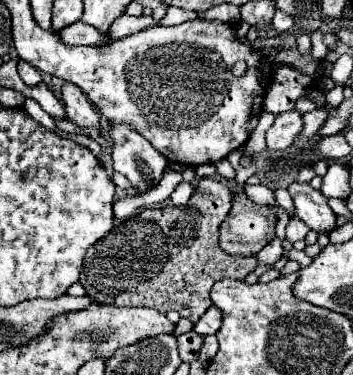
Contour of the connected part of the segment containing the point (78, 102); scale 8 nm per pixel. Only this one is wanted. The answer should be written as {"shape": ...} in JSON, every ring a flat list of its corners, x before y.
{"shape":[[63,83,61,99,65,103,65,111,67,111,71,123,79,125,89,137,93,137,103,148,111,146,110,140,99,135,99,113,93,109,93,105,89,103,89,99,85,97,85,93,79,87,75,87,71,83]]}

